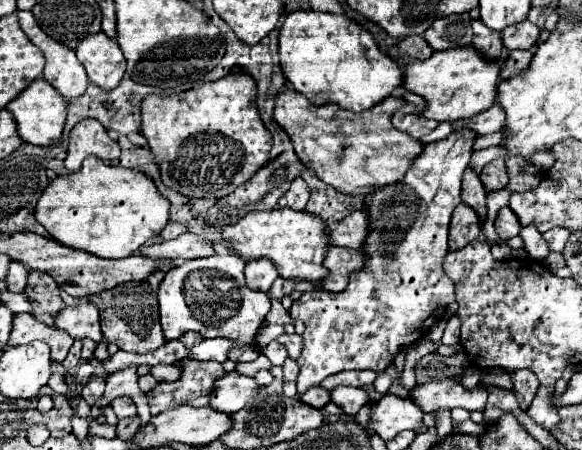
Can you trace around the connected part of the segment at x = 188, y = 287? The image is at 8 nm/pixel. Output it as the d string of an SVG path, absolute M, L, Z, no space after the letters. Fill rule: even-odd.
M229 255L229 257L205 257L205 259L193 259L185 261L179 267L173 267L167 271L165 279L159 285L159 313L161 313L161 327L165 339L179 339L185 331L197 331L205 339L213 337L225 337L225 339L235 339L239 345L249 345L255 339L257 329L263 325L265 315L271 309L271 299L263 291L251 289L245 283L245 261L239 255Z

